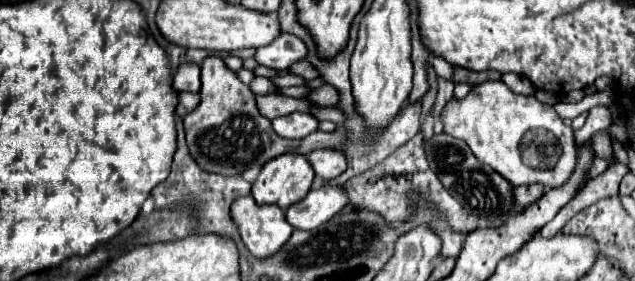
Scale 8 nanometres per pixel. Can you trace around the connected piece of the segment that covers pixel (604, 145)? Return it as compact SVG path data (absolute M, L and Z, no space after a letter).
M598 131L592 135L592 147L594 147L594 153L602 159L612 159L614 161L614 151L612 151L612 143L610 143L610 137L606 135L606 131Z

